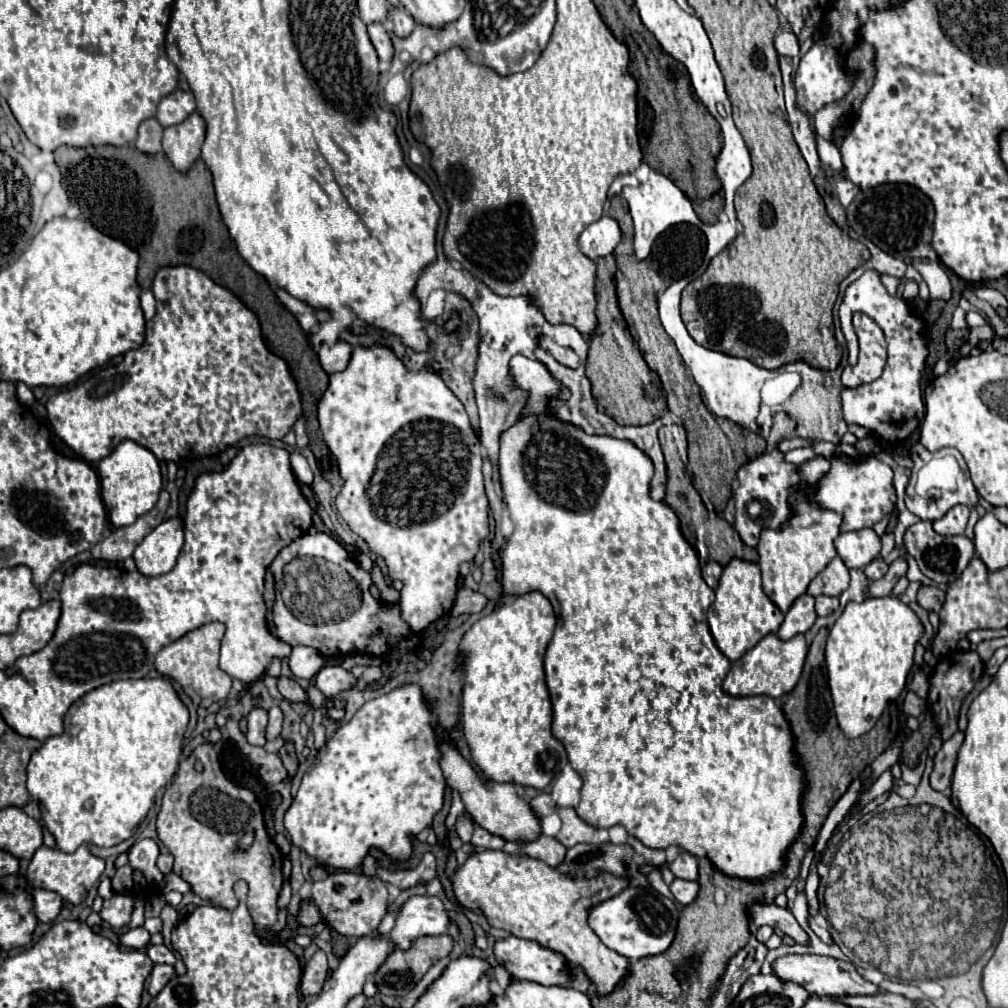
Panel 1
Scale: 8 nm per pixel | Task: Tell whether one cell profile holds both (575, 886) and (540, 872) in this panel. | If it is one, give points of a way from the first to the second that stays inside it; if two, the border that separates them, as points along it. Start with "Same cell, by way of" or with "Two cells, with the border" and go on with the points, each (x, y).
Same cell, by way of (554, 888)

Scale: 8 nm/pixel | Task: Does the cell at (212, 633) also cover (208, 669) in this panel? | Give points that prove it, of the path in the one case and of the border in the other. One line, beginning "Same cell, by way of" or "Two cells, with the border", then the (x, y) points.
Same cell, by way of (210, 667)

